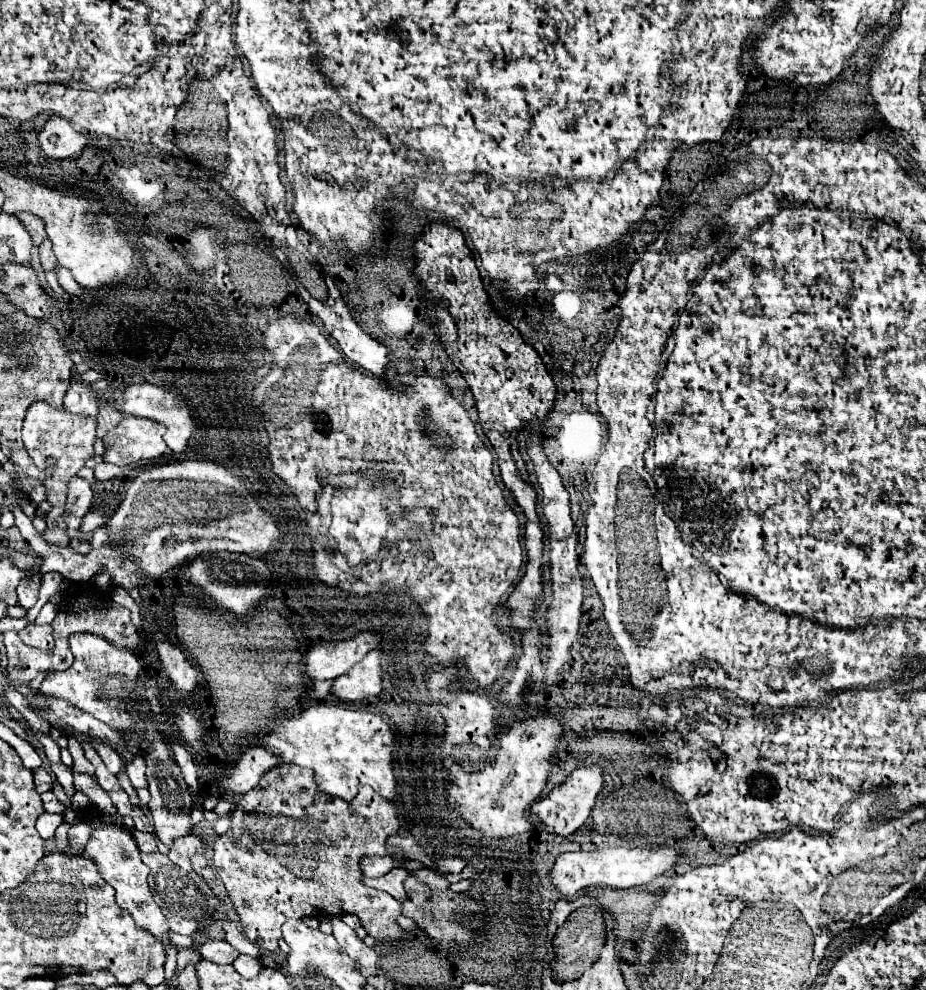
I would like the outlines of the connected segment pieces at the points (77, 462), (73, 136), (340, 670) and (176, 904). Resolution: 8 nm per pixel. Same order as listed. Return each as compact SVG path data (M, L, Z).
M35 402L27 410L27 416L23 420L23 444L35 466L41 470L47 468L47 460L55 458L55 464L51 472L47 474L41 484L47 490L47 502L51 504L51 510L47 514L47 528L61 528L67 530L67 524L63 520L65 514L65 496L67 496L67 484L69 480L85 466L85 462L93 456L93 440L95 440L95 426L97 422L83 416L73 416L65 412L65 408L53 408L45 402Z
M51 116L45 122L45 128L39 132L39 142L47 156L65 158L65 156L73 156L75 152L79 152L89 142L89 136L75 132L69 120Z
M361 632L345 642L319 642L305 660L305 676L311 680L333 680L351 670L367 652L377 648L377 634Z
M153 852L153 854L141 854L143 862L151 868L149 872L149 888L153 894L153 900L163 910L163 916L169 922L169 930L185 936L195 936L199 930L209 926L219 916L221 900L211 892L211 888L205 884L201 876L195 872L185 872L179 866L175 866L165 854Z

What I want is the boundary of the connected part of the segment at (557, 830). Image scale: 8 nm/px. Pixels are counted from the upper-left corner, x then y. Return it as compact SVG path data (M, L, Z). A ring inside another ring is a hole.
M583 766L583 768L577 768L563 784L555 786L547 798L539 800L533 804L531 812L533 816L539 816L539 822L541 822L541 828L549 834L557 834L557 836L569 836L573 832L577 832L585 820L589 818L589 812L595 804L595 798L597 798L597 792L603 788L603 776L601 776L601 766Z

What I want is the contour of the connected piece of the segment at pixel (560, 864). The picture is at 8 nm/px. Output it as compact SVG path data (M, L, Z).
M661 846L659 850L623 850L623 848L603 848L595 852L565 852L555 858L551 868L551 884L565 896L573 898L579 890L589 886L611 886L611 888L631 888L651 882L661 876L669 868L673 868L679 860L679 854L673 848Z

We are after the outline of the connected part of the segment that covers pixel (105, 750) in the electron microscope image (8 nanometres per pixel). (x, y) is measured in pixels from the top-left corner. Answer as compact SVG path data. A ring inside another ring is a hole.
M93 742L93 748L97 750L97 754L101 756L101 760L105 762L105 766L109 768L109 772L111 774L117 774L119 770L121 770L121 766L123 766L123 762L121 762L121 758L119 758L119 754L111 748L111 746L105 746L105 742Z

